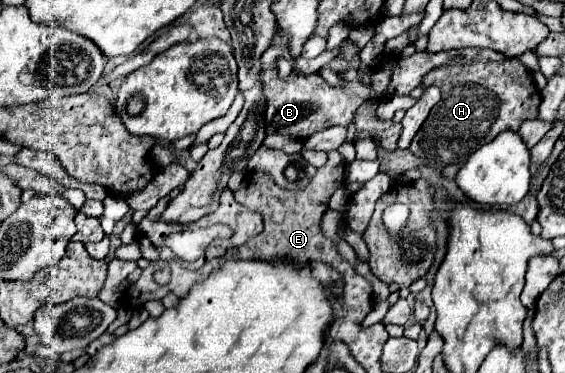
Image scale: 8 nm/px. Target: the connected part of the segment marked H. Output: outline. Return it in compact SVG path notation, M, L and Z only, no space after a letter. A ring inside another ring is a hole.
M507 57L503 61L473 61L465 65L453 59L449 65L441 65L423 75L419 87L429 85L441 89L441 101L431 109L427 121L413 137L409 151L447 179L455 179L457 171L475 149L493 141L497 133L505 129L517 131L521 121L535 119L541 103L531 71L517 57Z

